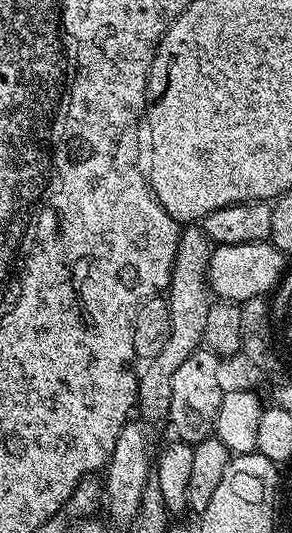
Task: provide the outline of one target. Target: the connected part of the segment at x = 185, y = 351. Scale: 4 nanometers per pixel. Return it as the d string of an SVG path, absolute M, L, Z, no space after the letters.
M187 226L179 233L179 245L175 261L171 267L171 283L165 289L165 299L169 308L169 338L165 338L165 347L153 359L146 361L138 369L139 399L138 411L143 411L147 420L166 421L171 415L173 398L173 374L203 344L205 321L213 303L209 295L207 282L207 263L211 257L213 245L203 233L202 227Z

